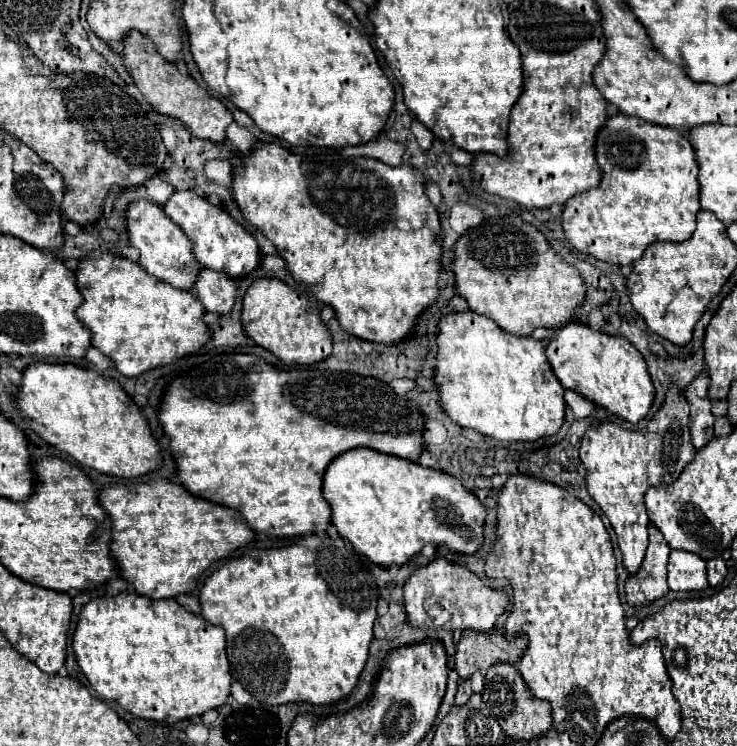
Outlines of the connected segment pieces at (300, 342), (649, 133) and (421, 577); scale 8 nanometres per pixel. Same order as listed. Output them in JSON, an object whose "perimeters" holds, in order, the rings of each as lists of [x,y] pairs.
{"perimeters":[[[[260,278],[248,288],[242,308],[242,324],[254,344],[272,352],[286,366],[312,366],[332,354],[332,336],[320,318],[320,304],[282,280]]],[[[616,114],[608,118],[604,130],[596,140],[596,160],[604,170],[598,188],[574,196],[562,212],[562,228],[568,242],[602,262],[628,266],[642,258],[644,250],[656,240],[682,242],[696,230],[696,214],[700,210],[700,184],[698,184],[698,158],[688,136],[666,126],[654,126],[642,118]]],[[[436,558],[430,566],[414,570],[404,584],[406,622],[420,630],[444,628],[450,632],[474,630],[488,634],[496,628],[498,618],[508,610],[508,596],[504,590],[492,590],[482,584],[478,576],[464,566],[456,566],[444,558]]]]}

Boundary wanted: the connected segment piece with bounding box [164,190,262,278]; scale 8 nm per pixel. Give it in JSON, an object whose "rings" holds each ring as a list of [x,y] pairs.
{"rings":[[[176,192],[166,204],[164,212],[186,232],[186,236],[194,244],[194,254],[198,256],[198,262],[204,268],[212,268],[218,272],[226,272],[230,278],[242,278],[248,276],[262,260],[258,242],[254,236],[238,224],[228,212],[224,212],[220,206],[210,204],[206,198],[198,196],[196,192]]]}

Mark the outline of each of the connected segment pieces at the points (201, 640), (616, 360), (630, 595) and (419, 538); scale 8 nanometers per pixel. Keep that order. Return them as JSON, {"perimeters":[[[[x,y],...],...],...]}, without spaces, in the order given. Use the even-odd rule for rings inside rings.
{"perimeters":[[[[120,592],[110,598],[94,598],[82,608],[78,616],[72,646],[76,662],[92,688],[104,700],[118,702],[124,710],[144,720],[174,724],[224,706],[230,696],[232,674],[226,658],[224,630],[184,610],[174,598],[152,600],[138,592]]],[[[574,322],[556,332],[554,340],[548,342],[546,354],[564,388],[574,390],[630,424],[638,424],[646,418],[656,390],[642,354],[626,338],[596,332],[590,326]]],[[[650,526],[650,544],[644,556],[644,562],[636,576],[630,576],[626,582],[626,602],[630,606],[652,604],[658,598],[668,594],[666,584],[666,564],[670,556],[670,546],[660,534],[658,528]]],[[[354,448],[330,462],[324,474],[324,496],[332,508],[332,520],[338,532],[352,542],[352,546],[370,558],[370,562],[388,568],[390,564],[406,564],[420,554],[426,544],[444,546],[450,552],[474,554],[484,544],[484,504],[466,490],[454,476],[424,468],[416,462],[380,454],[370,448]]]]}

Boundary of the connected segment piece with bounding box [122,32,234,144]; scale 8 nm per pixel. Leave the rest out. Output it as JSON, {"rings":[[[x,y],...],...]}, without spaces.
{"rings":[[[130,32],[130,36],[126,36],[122,58],[128,72],[134,78],[134,84],[140,88],[146,100],[156,108],[156,112],[180,120],[184,126],[188,126],[188,130],[196,138],[210,140],[214,144],[222,144],[226,140],[226,128],[228,124],[234,122],[232,112],[218,98],[210,96],[204,88],[200,88],[194,78],[184,74],[172,62],[166,62],[144,34]]]}

